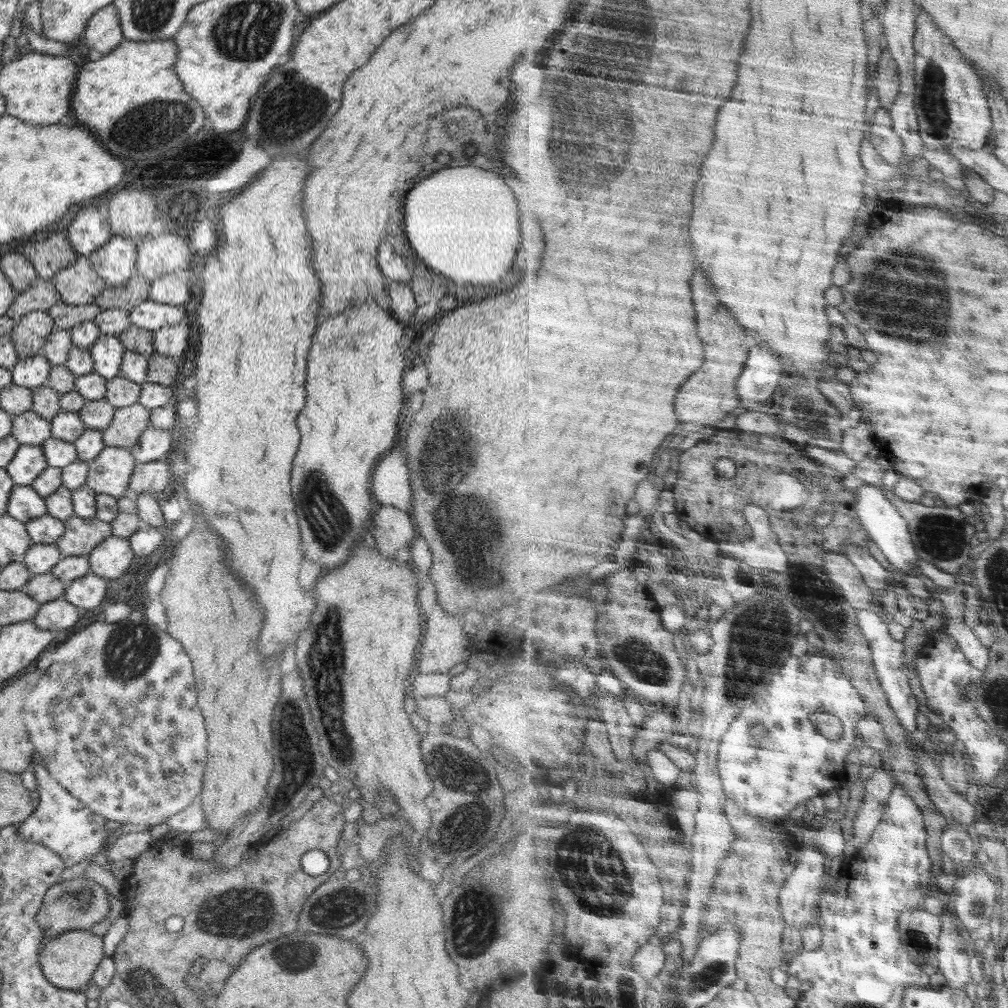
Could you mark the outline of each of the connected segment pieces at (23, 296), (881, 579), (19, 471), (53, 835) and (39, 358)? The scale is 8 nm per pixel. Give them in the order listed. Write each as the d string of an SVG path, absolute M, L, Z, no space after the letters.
M38 276L34 284L18 293L6 316L17 323L24 315L34 311L47 311L62 300L50 279Z
M852 540L846 548L847 556L862 571L865 582L874 590L882 590L888 586L888 570L872 556L869 548L862 548Z
M20 445L6 466L15 485L28 486L48 466L40 445Z
M38 759L34 760L30 768L34 770L36 777L39 801L33 813L17 825L19 833L28 842L47 846L64 861L65 868L69 868L86 858L92 858L92 854L102 850L116 836L104 827L104 816L92 813L78 798L70 794L70 790L60 786Z
M44 354L23 357L11 368L12 382L33 389L45 384L51 364Z

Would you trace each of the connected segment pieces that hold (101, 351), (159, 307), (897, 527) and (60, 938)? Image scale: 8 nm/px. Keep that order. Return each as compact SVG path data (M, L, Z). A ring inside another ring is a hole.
M102 333L88 349L93 358L93 370L102 378L111 379L120 375L120 365L126 348L117 336Z
M146 299L129 311L132 325L155 331L162 327L177 325L184 318L186 306L172 306Z
M863 485L855 492L858 493L858 515L864 530L875 541L878 547L893 565L908 570L908 572L920 572L918 560L920 555L916 550L916 545L912 541L910 533L910 523L900 513L900 509L885 495L885 492L878 485Z
M73 930L47 939L44 949L39 954L39 961L44 976L54 986L81 992L90 983L104 956L102 936L90 930Z

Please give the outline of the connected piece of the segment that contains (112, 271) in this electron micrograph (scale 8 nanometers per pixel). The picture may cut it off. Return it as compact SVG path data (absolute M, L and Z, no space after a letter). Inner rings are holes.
M111 236L110 240L88 255L92 270L96 271L108 284L120 286L137 273L137 243L124 236Z

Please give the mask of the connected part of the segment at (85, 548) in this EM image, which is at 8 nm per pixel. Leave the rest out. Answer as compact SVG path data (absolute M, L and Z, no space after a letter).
M78 516L63 521L64 535L57 540L55 546L60 549L60 555L88 556L102 540L112 535L111 524L91 517L84 519Z

